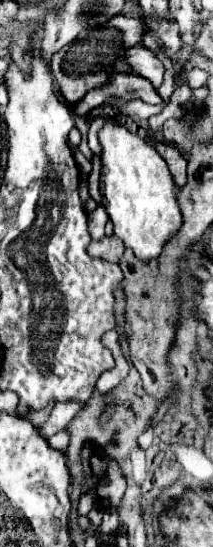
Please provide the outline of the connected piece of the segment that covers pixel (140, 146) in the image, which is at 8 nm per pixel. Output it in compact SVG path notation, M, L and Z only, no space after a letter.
M116 121L106 123L100 131L102 145L102 189L104 207L114 223L114 235L122 239L140 261L154 261L162 253L164 245L182 227L182 213L178 209L176 185L160 153L148 145L142 137L132 135Z

